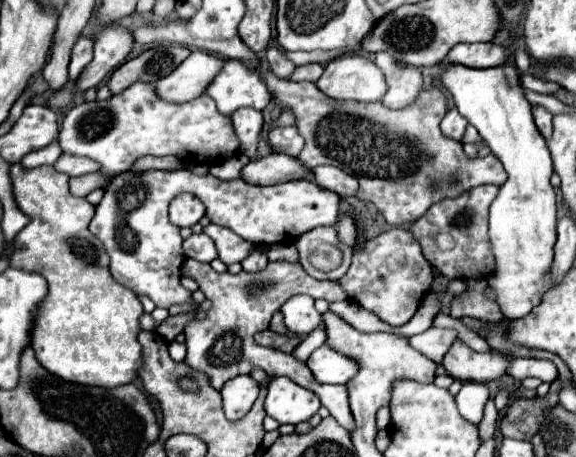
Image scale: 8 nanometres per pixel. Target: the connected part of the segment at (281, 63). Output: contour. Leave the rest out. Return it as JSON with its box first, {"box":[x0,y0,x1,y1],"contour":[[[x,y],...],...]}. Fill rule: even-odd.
{"box":[267,49,295,79],"contour":[[[267,49],[267,61],[271,71],[279,77],[279,79],[289,79],[295,71],[295,65],[283,57],[283,51],[279,49]]]}

